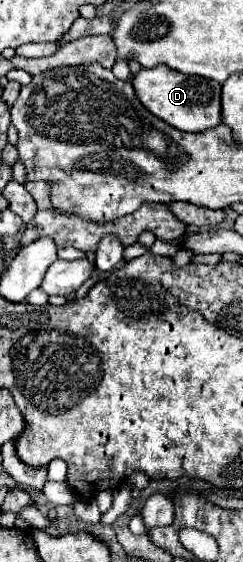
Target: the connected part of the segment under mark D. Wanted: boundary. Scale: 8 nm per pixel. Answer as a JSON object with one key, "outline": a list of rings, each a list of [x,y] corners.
{"outline":[[[159,65],[153,69],[141,69],[131,83],[135,87],[139,101],[155,117],[163,119],[179,131],[201,133],[221,123],[221,85],[217,81],[195,75],[181,75],[165,65]]]}

